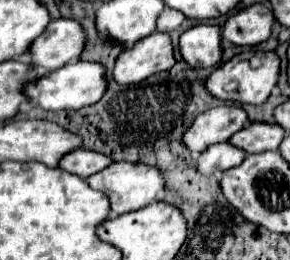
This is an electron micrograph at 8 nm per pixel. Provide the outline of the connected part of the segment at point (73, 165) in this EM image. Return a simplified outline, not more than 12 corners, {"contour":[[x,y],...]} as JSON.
{"contour":[[71,150],[59,168],[83,178],[101,172],[111,158],[85,150]]}

